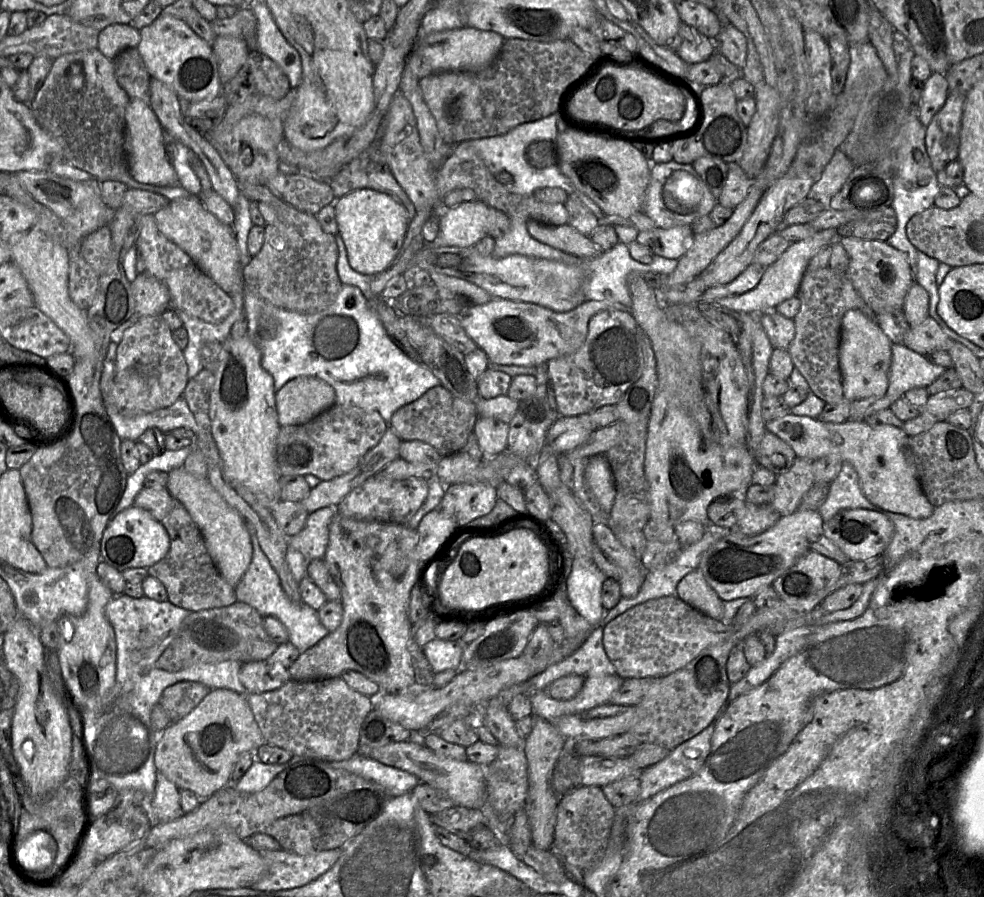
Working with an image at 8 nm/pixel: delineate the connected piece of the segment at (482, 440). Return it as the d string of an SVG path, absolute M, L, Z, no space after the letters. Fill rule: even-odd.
M480 416L473 431L486 458L492 458L507 451L508 433L508 424L495 418Z

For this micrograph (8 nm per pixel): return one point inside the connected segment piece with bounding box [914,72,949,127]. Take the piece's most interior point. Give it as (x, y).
(935, 91)

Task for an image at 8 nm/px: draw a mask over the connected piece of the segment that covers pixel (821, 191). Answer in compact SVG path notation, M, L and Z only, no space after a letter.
M840 149L835 151L808 198L821 201L830 208L829 200L841 190L854 168L853 162Z

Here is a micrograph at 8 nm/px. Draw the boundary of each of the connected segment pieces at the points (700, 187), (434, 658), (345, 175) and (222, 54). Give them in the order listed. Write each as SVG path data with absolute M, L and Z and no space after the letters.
M674 160L654 163L650 166L650 181L643 205L643 212L657 227L692 226L694 222L709 215L717 200L691 164L679 164Z
M435 638L427 643L422 651L428 659L434 673L444 670L461 670L464 648L467 644L460 644L460 641L446 641Z
M376 138L361 154L343 165L328 182L335 197L340 198L358 189L373 189L399 202L411 221L417 210L393 176Z
M219 36L212 44L224 86L246 62L250 49L242 37Z

